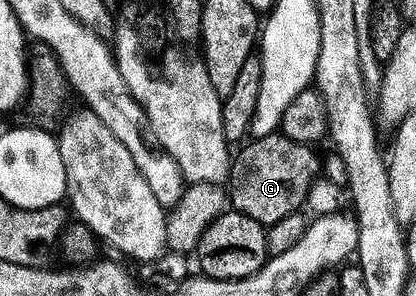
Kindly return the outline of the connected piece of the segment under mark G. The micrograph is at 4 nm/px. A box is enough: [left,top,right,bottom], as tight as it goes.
[227,133,316,229]

